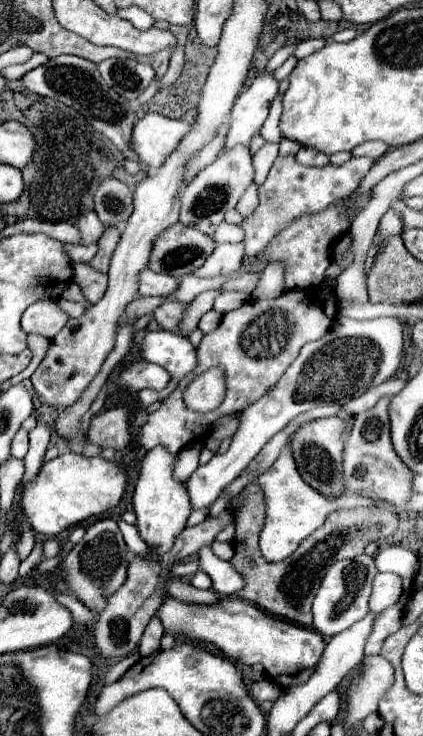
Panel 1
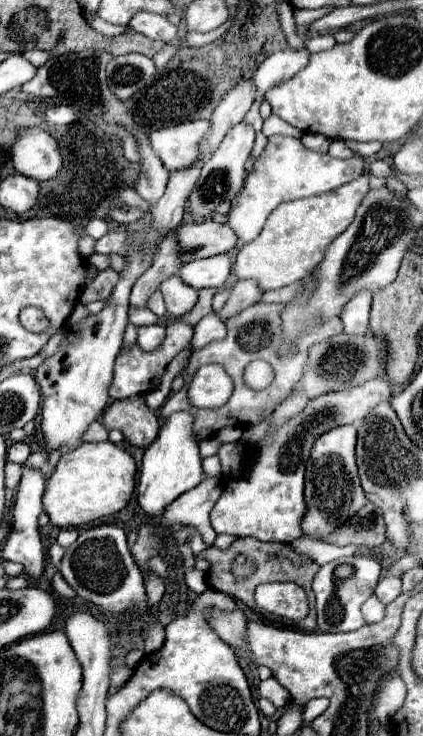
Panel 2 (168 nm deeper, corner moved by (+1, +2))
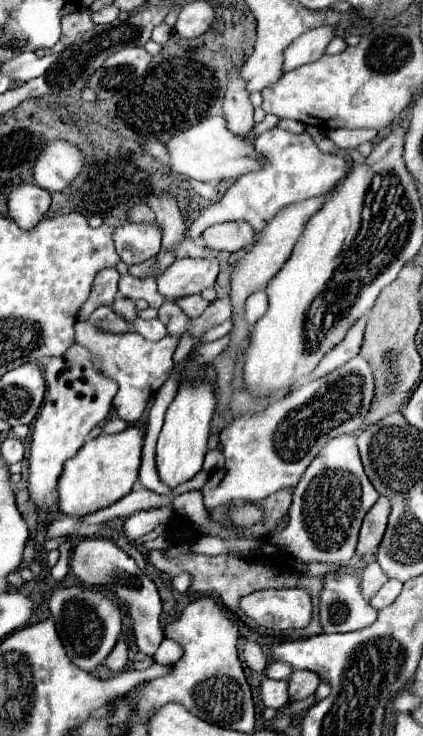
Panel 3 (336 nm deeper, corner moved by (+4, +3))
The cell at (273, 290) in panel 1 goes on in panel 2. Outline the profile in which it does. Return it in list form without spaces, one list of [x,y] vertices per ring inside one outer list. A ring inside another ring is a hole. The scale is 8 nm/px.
[[[239,280],[229,294],[229,300],[225,302],[225,306],[221,310],[217,310],[215,314],[225,322],[225,318],[231,318],[235,314],[239,314],[239,310],[245,310],[249,306],[253,306],[255,302],[259,302],[261,298],[261,290],[253,280]]]

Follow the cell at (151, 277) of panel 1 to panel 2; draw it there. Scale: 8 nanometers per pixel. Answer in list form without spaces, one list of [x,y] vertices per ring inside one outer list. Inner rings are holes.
[[[171,276],[169,280],[165,280],[159,286],[159,290],[163,292],[167,314],[171,318],[181,318],[189,310],[193,310],[193,306],[197,304],[197,298],[199,298],[199,292],[193,290],[191,286],[185,286],[179,276]]]

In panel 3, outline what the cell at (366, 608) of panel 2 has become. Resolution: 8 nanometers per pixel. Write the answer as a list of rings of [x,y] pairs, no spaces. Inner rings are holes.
[[[368,563],[362,571],[362,595],[366,601],[370,601],[376,591],[388,581],[388,575],[382,571],[378,563]]]

